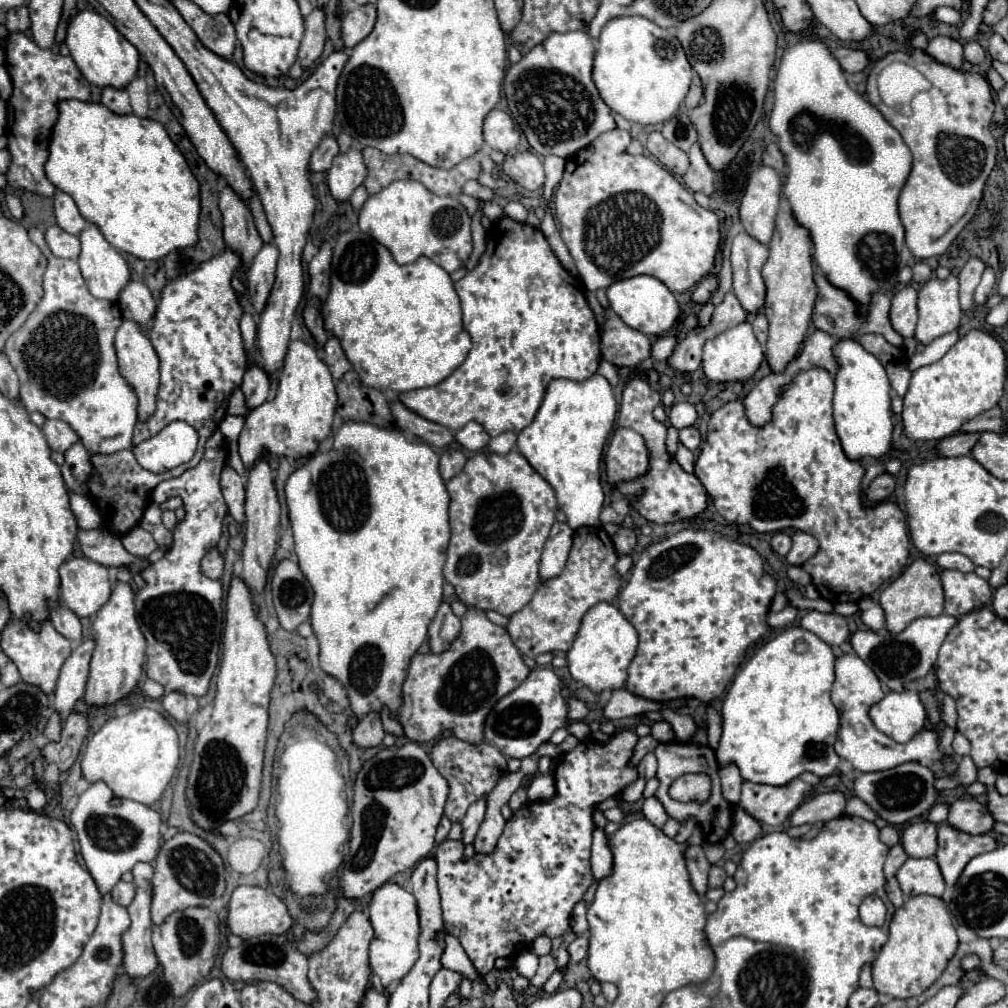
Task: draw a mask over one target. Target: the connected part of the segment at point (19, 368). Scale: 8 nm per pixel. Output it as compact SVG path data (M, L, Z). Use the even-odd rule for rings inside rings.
M29 228L29 238L47 258L47 270L43 274L45 294L41 302L29 314L27 322L17 332L13 332L5 344L5 354L9 356L21 382L21 402L29 412L37 410L45 418L61 418L63 422L67 422L77 432L83 446L93 454L113 454L131 448L133 426L137 422L137 394L119 374L113 348L113 336L121 324L119 306L117 302L91 296L79 272L79 264L75 260L63 260L53 256L39 228Z

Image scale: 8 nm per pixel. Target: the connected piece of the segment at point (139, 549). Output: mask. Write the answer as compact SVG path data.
M139 526L135 530L131 530L129 534L125 534L121 538L121 542L123 542L123 546L129 554L135 554L135 556L141 556L141 558L147 558L157 548L157 542L153 540L153 536Z

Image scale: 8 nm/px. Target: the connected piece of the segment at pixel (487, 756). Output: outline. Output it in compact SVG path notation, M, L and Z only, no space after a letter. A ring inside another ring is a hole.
M453 736L441 738L435 742L435 746L431 750L431 760L433 760L433 766L439 770L439 774L449 784L445 816L451 822L461 822L467 808L475 800L485 798L495 788L495 782L499 782L499 778L503 774L507 774L507 758L501 754L499 748L495 748L493 744L489 744L485 740L479 744L471 744L471 742L453 738Z

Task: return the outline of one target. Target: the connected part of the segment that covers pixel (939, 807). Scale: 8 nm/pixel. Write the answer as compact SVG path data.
M935 804L935 806L931 808L927 820L929 820L929 822L935 822L935 824L941 824L941 822L947 820L947 812L949 812L949 806L945 806L945 804Z

